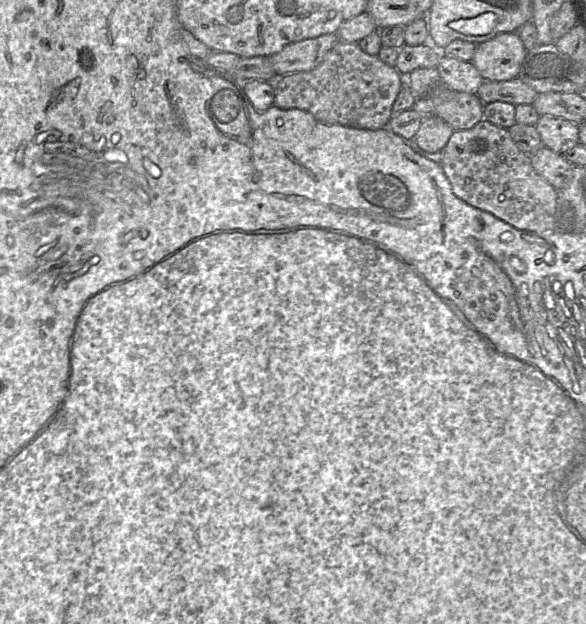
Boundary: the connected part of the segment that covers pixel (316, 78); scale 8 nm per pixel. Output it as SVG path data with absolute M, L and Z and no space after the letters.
M339 40L324 56L322 62L310 71L295 72L277 78L274 105L281 109L300 109L310 112L325 124L377 130L385 128L392 117L392 106L404 85L405 76L395 67L382 62L378 56L365 53L358 43Z

